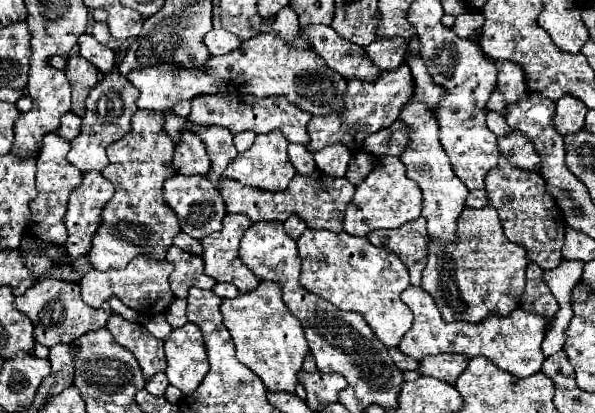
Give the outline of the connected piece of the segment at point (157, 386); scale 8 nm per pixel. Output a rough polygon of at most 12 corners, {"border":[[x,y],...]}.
{"border":[[157,373],[147,381],[149,393],[165,395],[169,385],[165,373]]}

